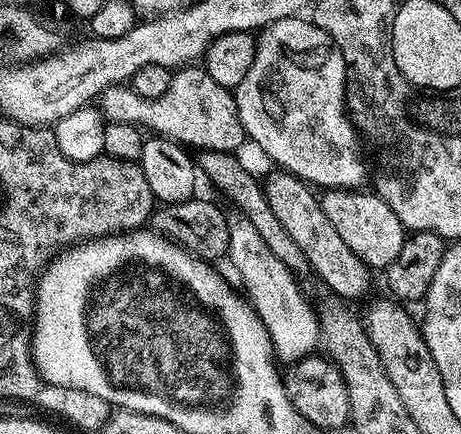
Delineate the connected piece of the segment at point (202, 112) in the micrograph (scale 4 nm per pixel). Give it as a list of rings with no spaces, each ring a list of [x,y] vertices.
[[[197,64],[178,69],[167,92],[163,92],[163,96],[158,98],[139,96],[125,84],[108,86],[101,93],[99,110],[109,122],[122,122],[144,128],[154,135],[170,138],[180,146],[192,148],[197,152],[237,152],[240,146],[246,145],[247,142],[245,130],[237,115],[234,91],[223,88],[223,84],[215,84],[208,72]]]

